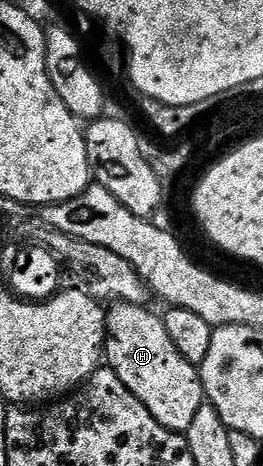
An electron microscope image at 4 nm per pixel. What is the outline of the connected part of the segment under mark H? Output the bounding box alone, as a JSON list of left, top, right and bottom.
[105,303,205,433]

